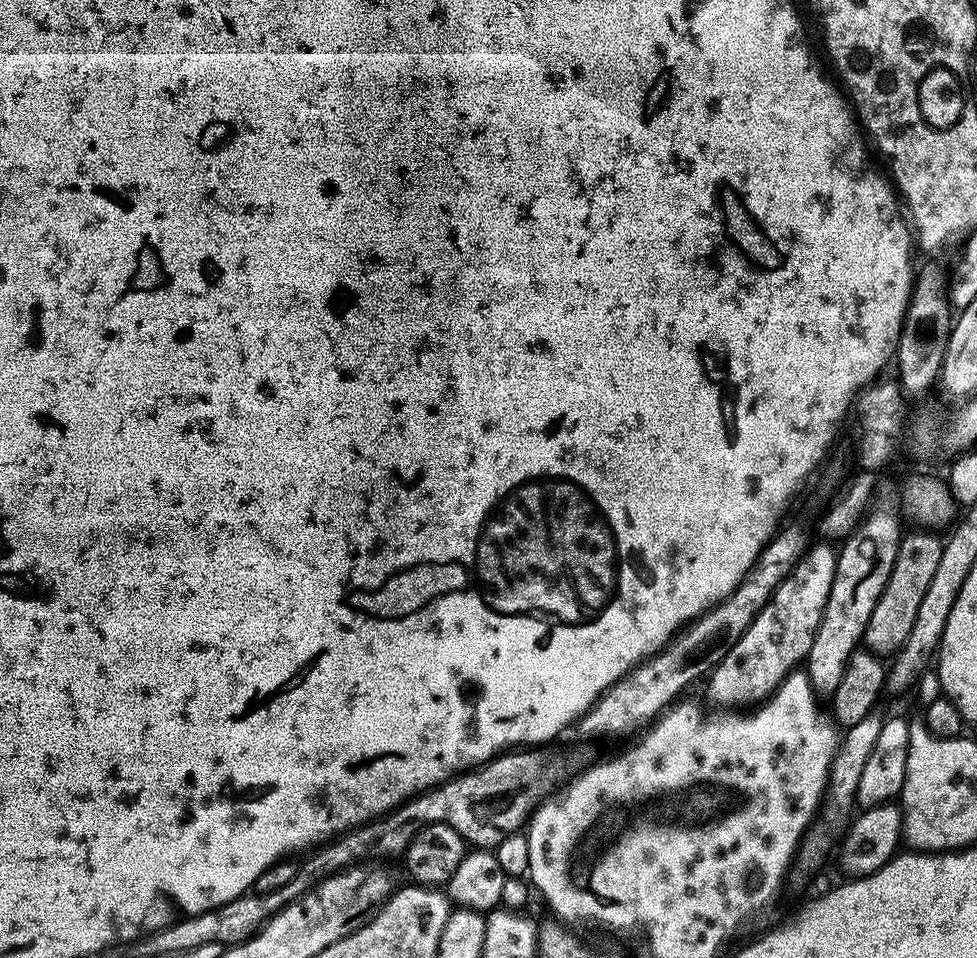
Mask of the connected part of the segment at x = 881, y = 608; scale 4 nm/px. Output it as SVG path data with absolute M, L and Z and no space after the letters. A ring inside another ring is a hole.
M931 531L912 532L900 541L898 558L894 562L894 570L890 570L890 578L874 606L874 614L870 614L868 628L864 631L863 641L871 651L877 654L895 654L903 648L906 638L910 638L910 630L914 630L914 618L918 618L918 610L922 607L922 598L926 590L930 590L930 582L938 571L938 562L942 559L944 545L941 537L931 536Z

